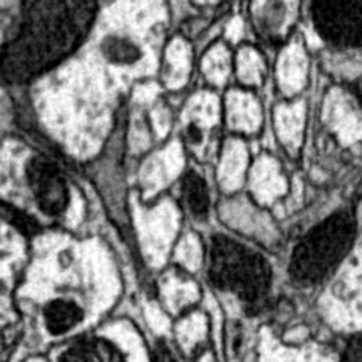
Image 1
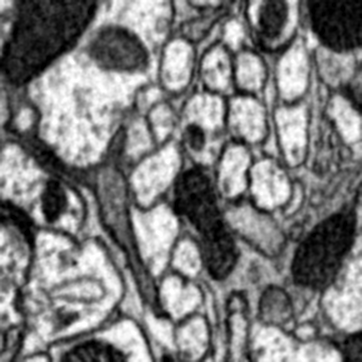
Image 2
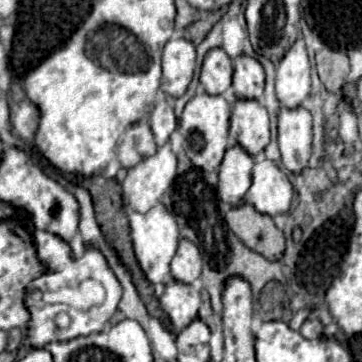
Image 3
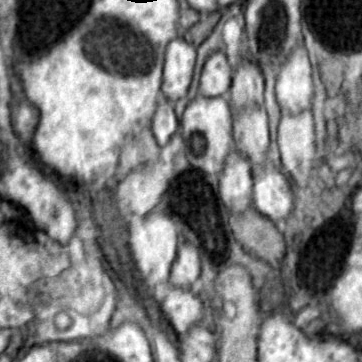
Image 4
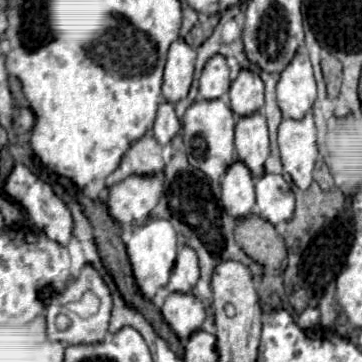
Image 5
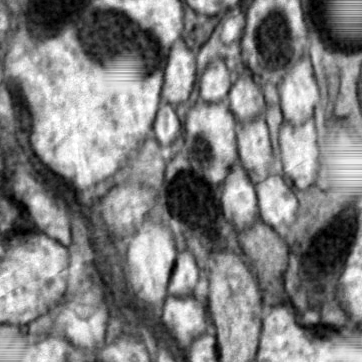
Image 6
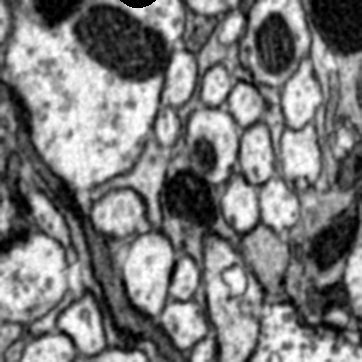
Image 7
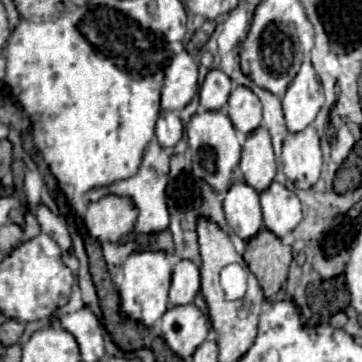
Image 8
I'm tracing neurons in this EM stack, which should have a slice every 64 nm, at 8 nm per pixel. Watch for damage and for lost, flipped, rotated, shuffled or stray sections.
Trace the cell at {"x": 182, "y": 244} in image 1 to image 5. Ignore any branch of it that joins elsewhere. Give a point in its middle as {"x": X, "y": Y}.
{"x": 185, "y": 275}

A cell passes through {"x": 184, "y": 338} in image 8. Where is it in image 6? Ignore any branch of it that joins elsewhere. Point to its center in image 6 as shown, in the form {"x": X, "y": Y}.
{"x": 185, "y": 317}

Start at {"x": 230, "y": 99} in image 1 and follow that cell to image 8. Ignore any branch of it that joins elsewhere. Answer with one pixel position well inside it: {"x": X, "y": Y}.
{"x": 258, "y": 159}

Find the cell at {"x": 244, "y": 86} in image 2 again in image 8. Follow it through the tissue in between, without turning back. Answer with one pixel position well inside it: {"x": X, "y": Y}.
{"x": 244, "y": 108}

